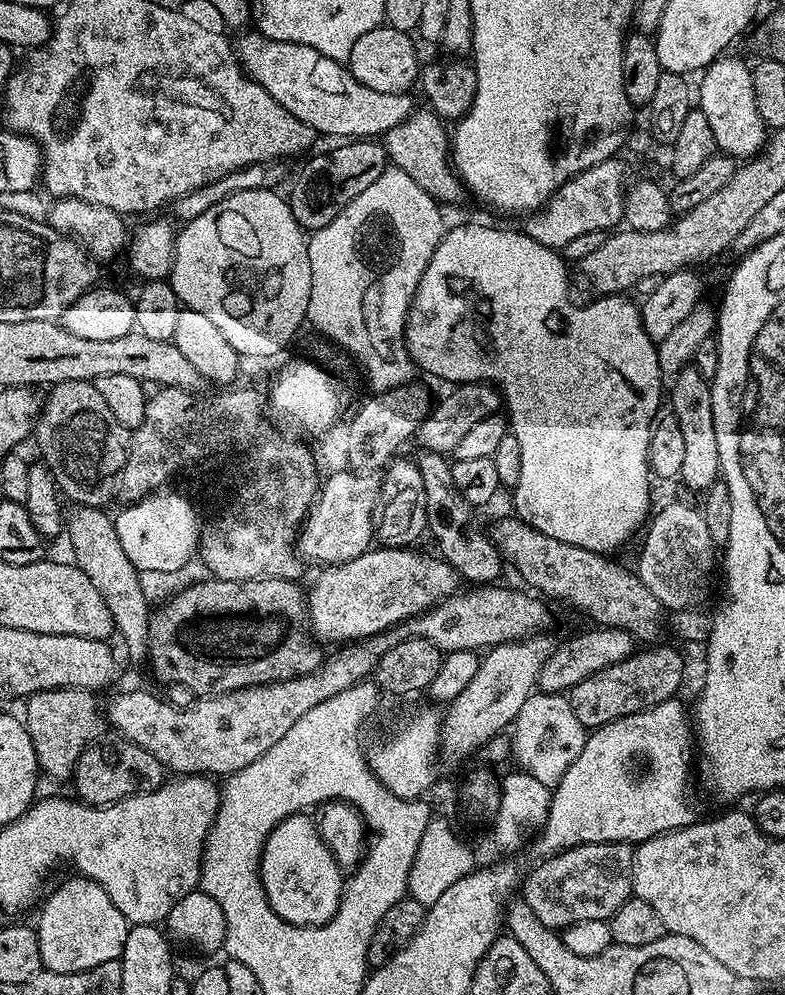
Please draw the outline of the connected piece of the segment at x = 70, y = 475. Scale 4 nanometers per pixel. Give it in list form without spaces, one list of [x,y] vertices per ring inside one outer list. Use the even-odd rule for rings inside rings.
[[[67,380],[61,384],[51,385],[49,396],[42,400],[40,417],[36,420],[34,441],[40,447],[43,463],[48,465],[54,474],[56,486],[65,497],[77,500],[77,505],[85,508],[104,508],[116,496],[116,480],[123,477],[124,468],[128,465],[130,451],[130,429],[122,426],[110,406],[106,406],[106,398],[98,394],[95,383],[91,380]]]

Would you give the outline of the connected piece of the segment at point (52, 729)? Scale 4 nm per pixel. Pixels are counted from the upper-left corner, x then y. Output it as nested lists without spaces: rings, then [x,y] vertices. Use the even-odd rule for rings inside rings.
[[[55,688],[27,697],[22,713],[30,734],[39,771],[65,782],[73,779],[81,754],[105,735],[106,712],[96,701],[97,693],[86,688]]]

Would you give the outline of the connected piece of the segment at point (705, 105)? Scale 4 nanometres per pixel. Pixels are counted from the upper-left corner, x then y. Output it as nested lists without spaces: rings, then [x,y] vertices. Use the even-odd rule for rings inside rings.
[[[721,54],[703,69],[700,80],[699,111],[706,114],[710,130],[714,130],[717,149],[737,158],[751,158],[766,143],[766,125],[758,114],[752,68],[732,54]]]

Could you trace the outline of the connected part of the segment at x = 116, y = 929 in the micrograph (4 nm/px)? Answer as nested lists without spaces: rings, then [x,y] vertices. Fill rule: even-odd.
[[[77,875],[75,879],[58,885],[49,894],[48,901],[40,912],[40,921],[35,921],[34,924],[40,947],[40,963],[50,972],[85,972],[94,966],[102,966],[102,962],[119,960],[126,946],[126,934],[130,925],[122,910],[110,902],[110,894],[106,894],[98,882],[87,880],[84,876]]]

